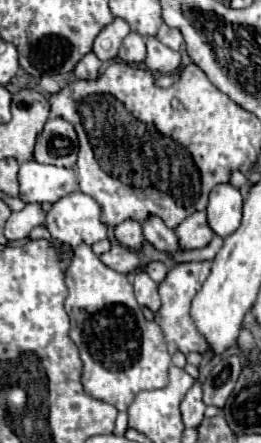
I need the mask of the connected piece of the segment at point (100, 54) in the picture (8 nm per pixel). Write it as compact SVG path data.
M115 18L109 26L105 26L93 42L93 52L97 54L97 58L103 60L103 62L115 60L117 52L119 52L119 46L121 46L123 38L129 34L129 30L131 30L129 24L121 18Z

